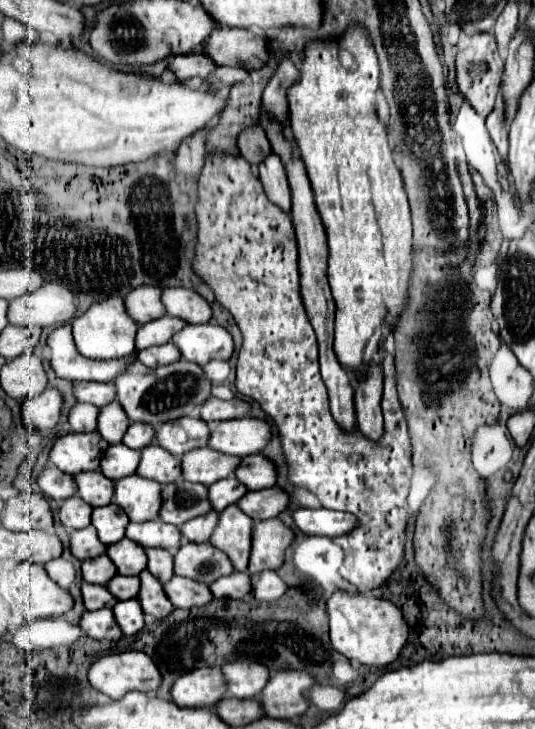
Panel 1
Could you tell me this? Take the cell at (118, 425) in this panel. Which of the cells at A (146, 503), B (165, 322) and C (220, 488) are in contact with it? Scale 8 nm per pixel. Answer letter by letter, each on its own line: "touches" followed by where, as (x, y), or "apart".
A: apart
B: apart
C: apart

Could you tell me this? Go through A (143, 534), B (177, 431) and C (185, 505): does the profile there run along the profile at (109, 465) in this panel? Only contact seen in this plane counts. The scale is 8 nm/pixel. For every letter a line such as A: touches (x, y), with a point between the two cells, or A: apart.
A: apart
B: apart
C: apart

